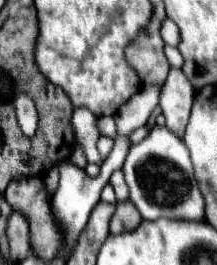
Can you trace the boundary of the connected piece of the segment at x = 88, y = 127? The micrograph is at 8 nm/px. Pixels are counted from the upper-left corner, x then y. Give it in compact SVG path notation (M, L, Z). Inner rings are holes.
M76 108L74 116L72 116L72 126L74 132L78 136L78 142L84 146L86 150L86 158L92 164L102 164L102 156L96 150L96 140L98 140L98 130L96 130L96 116L86 110L86 108Z

